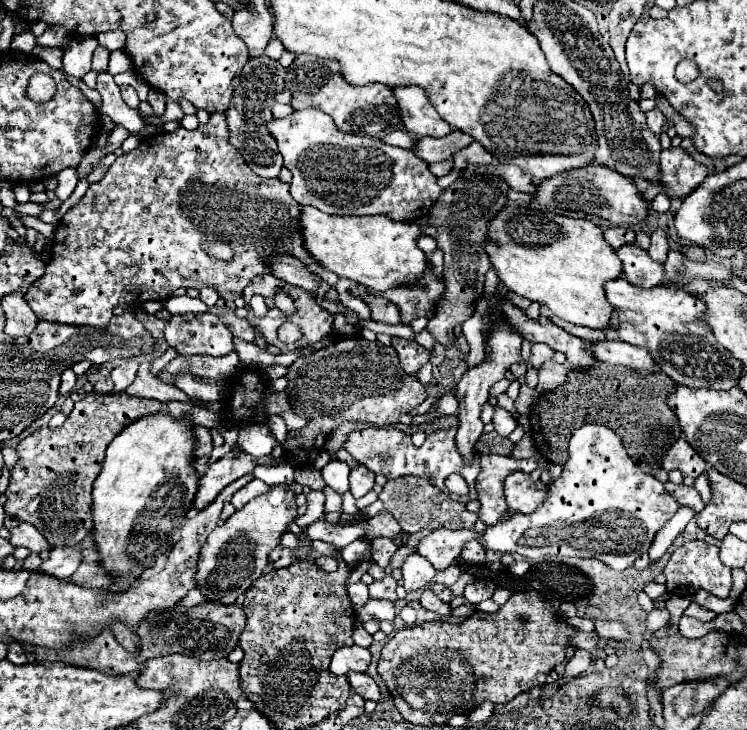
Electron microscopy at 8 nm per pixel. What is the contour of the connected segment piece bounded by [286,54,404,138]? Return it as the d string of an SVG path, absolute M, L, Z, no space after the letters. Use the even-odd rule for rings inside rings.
M300 54L294 58L294 62L288 66L288 80L286 90L292 94L290 106L294 110L304 108L318 108L332 116L336 128L346 134L360 134L360 136L372 136L382 138L394 130L404 130L398 116L398 104L392 94L392 90L384 84L368 84L368 86L350 86L340 70L338 62Z

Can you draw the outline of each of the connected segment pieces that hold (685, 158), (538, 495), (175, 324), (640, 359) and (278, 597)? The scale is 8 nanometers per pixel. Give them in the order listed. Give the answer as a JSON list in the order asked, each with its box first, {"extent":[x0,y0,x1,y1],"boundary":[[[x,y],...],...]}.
[{"extent":[660,146,710,198],"boundary":[[[678,146],[662,150],[660,174],[664,176],[664,188],[670,198],[686,198],[710,172]]]},{"extent":[504,472,548,514],"boundary":[[[524,472],[510,474],[504,484],[504,498],[510,512],[530,514],[544,502],[546,494],[548,494],[546,484],[532,482],[530,476]]]},{"extent":[164,314,234,356],"boundary":[[[178,314],[166,322],[164,338],[180,356],[226,356],[234,350],[230,330],[216,314]]]},{"extent":[594,340,656,374],"boundary":[[[606,340],[606,342],[596,342],[594,346],[594,356],[606,364],[620,364],[626,368],[632,368],[642,374],[652,374],[656,372],[656,364],[646,348],[636,348],[626,342],[618,340]]]},{"extent":[238,558,354,698],"boundary":[[[338,558],[338,564],[338,570],[328,574],[318,570],[312,560],[300,560],[260,576],[256,584],[248,588],[242,602],[248,622],[238,640],[238,646],[244,652],[240,662],[240,684],[246,698],[256,698],[256,686],[332,686],[332,682],[340,682],[328,666],[338,648],[354,644],[354,608],[346,594],[346,578],[350,568],[342,558]]]}]

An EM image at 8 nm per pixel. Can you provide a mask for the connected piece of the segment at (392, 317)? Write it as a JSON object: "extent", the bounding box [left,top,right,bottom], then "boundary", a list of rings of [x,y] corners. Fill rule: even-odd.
{"extent":[350,286,400,324],"boundary":[[[352,286],[350,292],[358,298],[362,298],[368,308],[372,310],[372,320],[378,320],[378,322],[386,322],[386,324],[398,324],[400,322],[400,312],[398,312],[398,306],[394,306],[392,302],[386,302],[382,300],[380,296],[374,296],[374,294],[366,294],[364,292],[364,286]]]}

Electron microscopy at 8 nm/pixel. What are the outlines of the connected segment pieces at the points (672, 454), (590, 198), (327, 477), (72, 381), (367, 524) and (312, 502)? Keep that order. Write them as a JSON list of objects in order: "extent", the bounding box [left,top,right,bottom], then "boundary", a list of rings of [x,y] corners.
[{"extent":[662,438,708,478],"boundary":[[[680,438],[664,456],[664,462],[662,462],[662,468],[666,472],[670,470],[680,470],[684,478],[694,478],[694,476],[700,476],[702,472],[706,472],[708,464],[692,450],[692,446]]]},{"extent":[534,166,650,226],"boundary":[[[588,166],[588,168],[576,168],[566,170],[562,174],[556,174],[548,180],[544,180],[538,186],[534,202],[542,206],[552,208],[564,208],[564,210],[576,210],[584,214],[592,214],[598,218],[608,220],[612,226],[626,226],[626,224],[640,224],[646,220],[650,206],[634,186],[630,176],[620,176],[618,172],[612,172],[604,166]]]},{"extent":[320,460,350,494],"boundary":[[[330,460],[320,472],[322,472],[322,478],[324,478],[326,486],[330,486],[332,490],[336,490],[338,494],[348,492],[350,466],[344,460]]]},{"extent":[60,368,76,394],"boundary":[[[66,368],[66,372],[62,374],[62,384],[60,384],[60,394],[68,394],[74,386],[76,386],[76,374],[72,372],[72,368]]]},{"extent":[362,512,402,540],"boundary":[[[378,512],[376,516],[364,520],[364,528],[366,528],[366,534],[362,538],[366,540],[374,540],[374,538],[394,540],[402,532],[400,524],[388,512]]]},{"extent":[296,490,324,526],"boundary":[[[310,490],[306,494],[306,506],[308,506],[306,514],[296,518],[298,526],[308,526],[308,524],[316,522],[318,518],[322,518],[322,514],[324,514],[324,492],[322,490]]]}]

